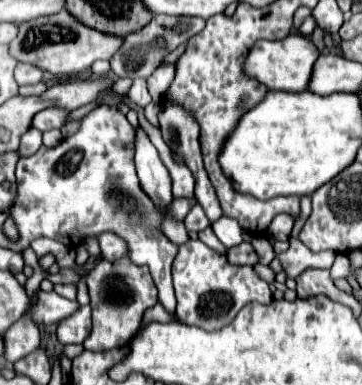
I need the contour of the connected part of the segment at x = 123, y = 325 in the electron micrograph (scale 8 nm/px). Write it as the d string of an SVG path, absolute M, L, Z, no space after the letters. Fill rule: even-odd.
M101 261L89 275L85 277L91 297L91 309L93 309L93 331L85 339L85 349L89 351L109 351L115 347L123 347L131 335L137 333L143 321L143 313L147 307L153 307L157 303L157 291L155 281L149 273L149 267L121 267L111 261Z

